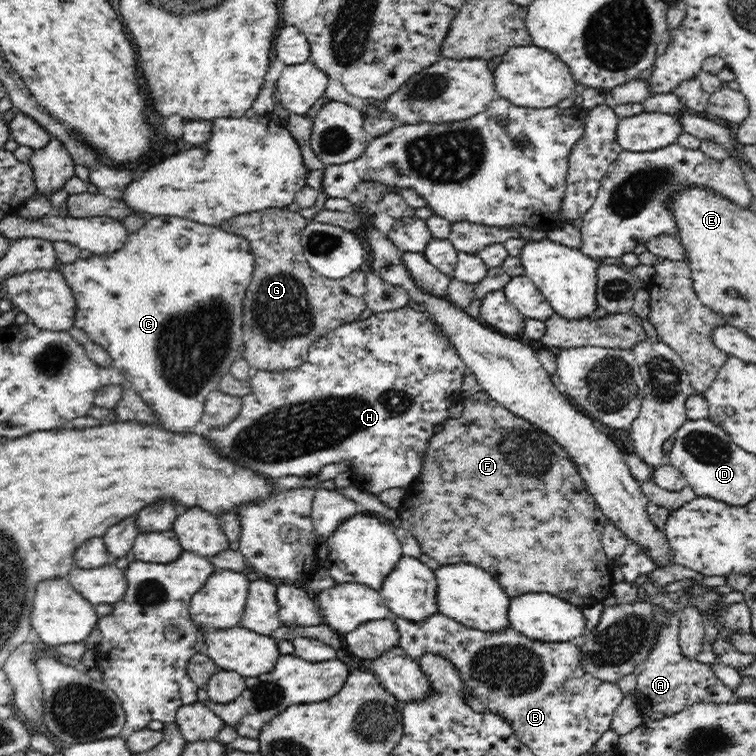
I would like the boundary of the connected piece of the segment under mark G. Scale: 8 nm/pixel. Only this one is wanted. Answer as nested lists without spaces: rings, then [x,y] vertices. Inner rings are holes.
[[[266,208],[260,211],[237,215],[220,224],[226,232],[244,237],[252,249],[255,269],[243,300],[243,343],[242,356],[253,371],[283,371],[296,368],[308,360],[312,343],[327,332],[356,321],[366,310],[366,273],[360,269],[350,272],[340,280],[332,280],[318,274],[303,255],[301,232],[307,219],[299,213],[282,208]]]

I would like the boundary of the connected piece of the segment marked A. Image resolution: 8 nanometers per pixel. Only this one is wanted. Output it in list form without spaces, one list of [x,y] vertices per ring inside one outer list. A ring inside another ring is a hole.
[[[675,611],[662,612],[663,626],[659,628],[654,648],[642,662],[643,671],[637,675],[634,696],[644,719],[660,720],[683,711],[696,703],[730,703],[734,691],[714,675],[709,664],[682,655],[679,641],[679,617]]]

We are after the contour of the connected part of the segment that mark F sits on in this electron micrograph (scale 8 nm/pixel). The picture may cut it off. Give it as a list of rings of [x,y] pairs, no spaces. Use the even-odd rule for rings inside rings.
[[[486,391],[476,393],[466,399],[462,398],[464,411],[460,418],[449,418],[437,428],[434,436],[428,442],[428,452],[425,456],[420,476],[414,483],[406,488],[407,494],[401,505],[397,508],[397,516],[401,519],[401,526],[412,533],[413,538],[419,542],[424,555],[428,555],[440,565],[456,563],[475,564],[490,572],[496,580],[503,585],[503,589],[510,598],[526,593],[549,592],[554,596],[567,600],[570,604],[580,607],[589,607],[604,601],[613,594],[612,578],[613,563],[601,546],[604,527],[609,523],[596,501],[591,496],[585,481],[576,469],[575,462],[564,448],[556,443],[546,432],[534,424],[515,416],[502,404],[496,403]]]

